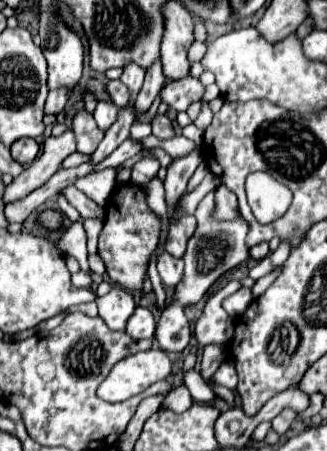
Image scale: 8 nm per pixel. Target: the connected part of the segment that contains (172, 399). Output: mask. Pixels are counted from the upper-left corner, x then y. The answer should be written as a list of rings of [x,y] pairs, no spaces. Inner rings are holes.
[[[178,385],[178,387],[174,387],[174,389],[166,395],[166,399],[162,401],[162,407],[168,407],[168,409],[172,409],[172,411],[176,411],[176,413],[182,413],[182,411],[186,411],[192,403],[194,403],[194,399],[192,399],[190,391],[188,391],[184,385]]]

